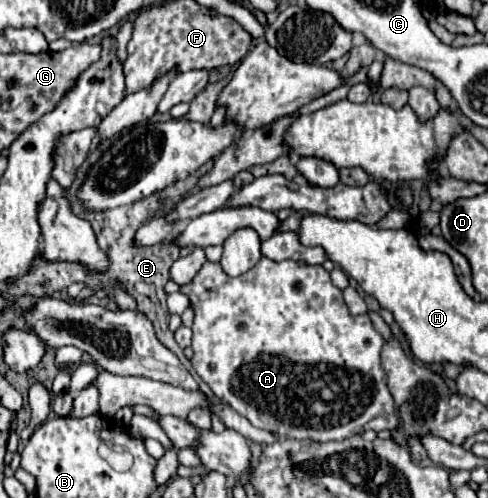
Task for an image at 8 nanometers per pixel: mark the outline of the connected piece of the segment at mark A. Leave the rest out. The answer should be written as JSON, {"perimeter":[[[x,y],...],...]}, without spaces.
{"perimeter":[[[260,257],[260,261],[250,271],[246,271],[244,275],[228,277],[224,273],[224,269],[220,267],[220,263],[206,261],[190,283],[180,285],[180,293],[188,295],[190,307],[194,311],[194,323],[192,323],[194,357],[192,357],[192,365],[194,365],[196,373],[214,391],[214,395],[218,399],[222,399],[222,403],[230,405],[234,411],[238,411],[242,417],[246,417],[254,427],[270,431],[276,437],[310,439],[310,441],[320,441],[320,443],[340,441],[340,439],[346,439],[350,435],[362,433],[366,429],[364,425],[374,417],[376,417],[376,427],[372,427],[372,429],[396,429],[398,427],[398,417],[396,417],[396,411],[394,411],[394,399],[392,399],[392,395],[386,387],[386,375],[380,367],[380,351],[382,351],[384,339],[372,327],[372,321],[370,321],[368,315],[356,315],[356,317],[350,315],[350,311],[348,311],[348,307],[342,299],[342,291],[332,285],[330,273],[322,265],[308,265],[304,261],[280,261],[278,263],[278,261],[272,261],[268,257]]]}

